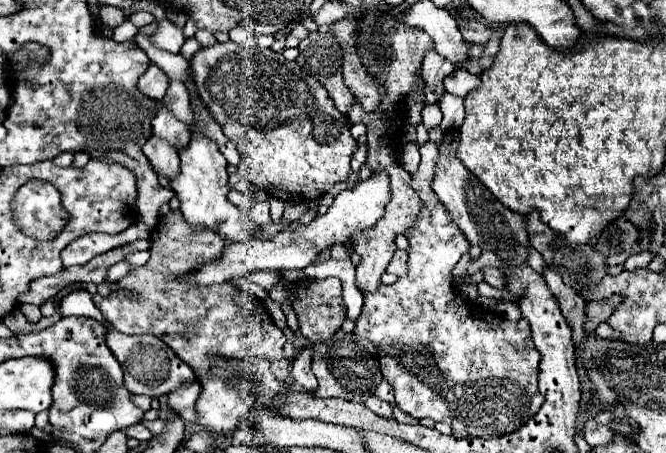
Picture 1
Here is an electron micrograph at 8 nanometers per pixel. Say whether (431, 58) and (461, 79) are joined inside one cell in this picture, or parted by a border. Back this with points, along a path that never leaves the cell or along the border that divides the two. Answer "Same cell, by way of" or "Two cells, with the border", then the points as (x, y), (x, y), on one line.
Two cells, with the border (447, 92), (443, 84), (444, 79), (446, 77), (451, 76), (451, 74), (457, 69), (457, 66)

